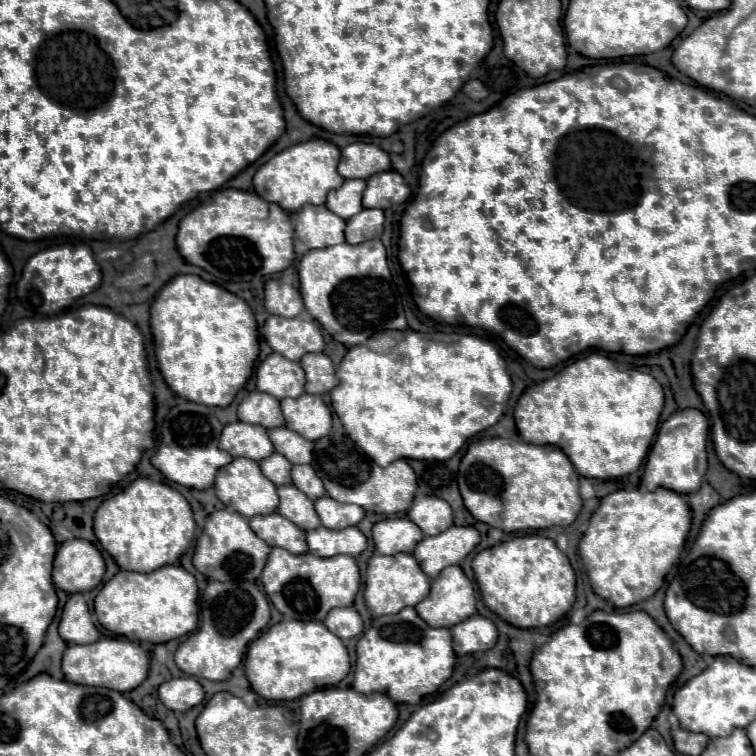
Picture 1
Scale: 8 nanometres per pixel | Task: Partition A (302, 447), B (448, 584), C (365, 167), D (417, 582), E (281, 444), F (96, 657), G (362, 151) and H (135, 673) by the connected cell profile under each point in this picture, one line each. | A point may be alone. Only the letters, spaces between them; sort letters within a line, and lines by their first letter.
A E
B
C G
D
F H

